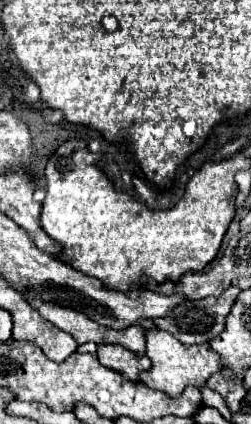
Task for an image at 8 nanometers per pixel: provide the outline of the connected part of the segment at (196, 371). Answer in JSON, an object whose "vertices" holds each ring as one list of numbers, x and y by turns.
{"vertices":[[161,329,147,331,147,357,151,359,151,369,141,375,141,381,155,391,163,391,167,397,179,397,189,385,203,387,211,375,223,369,219,355,209,349,209,343,185,345]]}

